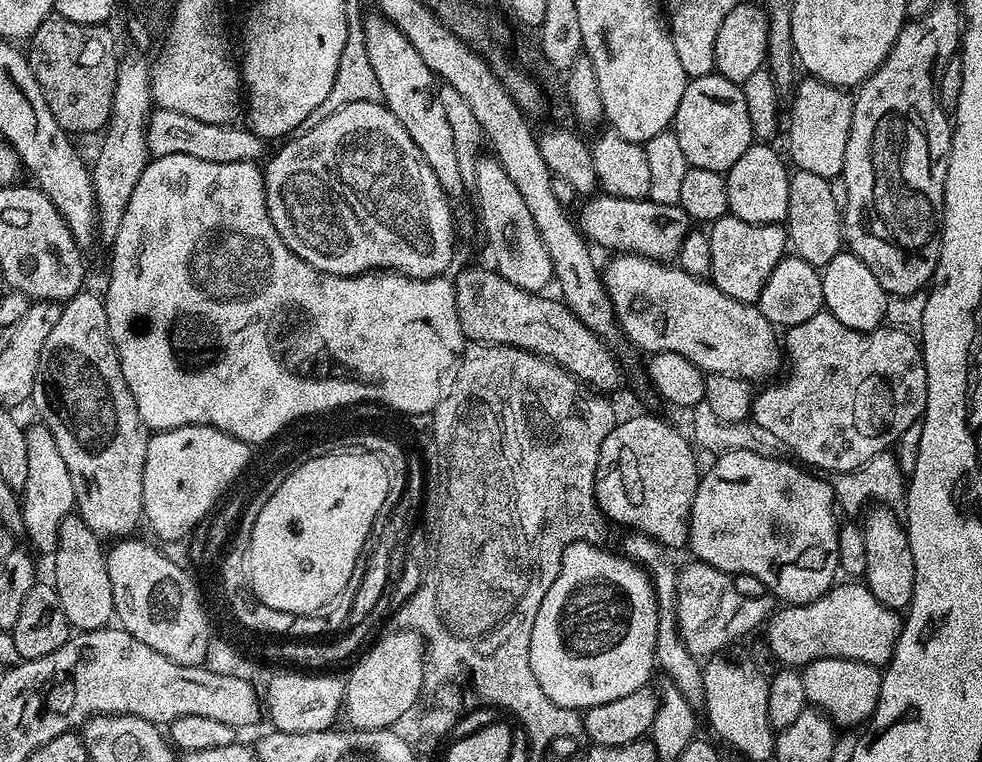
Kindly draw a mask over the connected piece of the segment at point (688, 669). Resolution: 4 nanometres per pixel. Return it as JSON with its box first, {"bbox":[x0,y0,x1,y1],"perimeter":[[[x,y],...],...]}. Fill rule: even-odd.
{"bbox":[619,531,704,714],"perimeter":[[[629,531],[628,537],[621,542],[619,551],[634,564],[640,565],[648,574],[652,582],[652,589],[656,595],[656,609],[658,610],[658,630],[656,631],[656,664],[668,675],[667,681],[675,686],[678,694],[690,702],[690,706],[697,714],[704,711],[704,669],[697,657],[690,655],[680,638],[680,631],[676,625],[676,577],[677,565],[672,565],[669,549],[656,540],[644,536],[641,532]]]}

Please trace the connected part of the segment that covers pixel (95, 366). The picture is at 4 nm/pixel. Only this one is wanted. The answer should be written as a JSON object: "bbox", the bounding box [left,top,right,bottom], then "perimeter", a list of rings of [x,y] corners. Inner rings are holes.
{"bbox":[30,291,150,538],"perimeter":[[[80,291],[61,307],[58,322],[54,322],[54,330],[50,330],[50,338],[46,338],[46,346],[42,350],[30,404],[36,407],[40,415],[37,416],[39,423],[54,434],[54,442],[66,462],[66,470],[70,470],[70,482],[74,482],[76,495],[75,511],[96,536],[128,538],[142,524],[142,474],[146,470],[146,446],[150,430],[142,422],[138,406],[134,406],[134,394],[130,394],[126,378],[122,378],[122,366],[110,338],[104,301],[99,295],[88,291]]]}

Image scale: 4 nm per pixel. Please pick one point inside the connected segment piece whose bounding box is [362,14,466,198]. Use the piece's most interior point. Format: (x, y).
(408, 87)

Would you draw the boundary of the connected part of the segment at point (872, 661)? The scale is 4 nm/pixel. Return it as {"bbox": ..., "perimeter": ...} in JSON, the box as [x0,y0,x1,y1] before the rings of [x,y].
{"bbox":[766,582,902,669],"perimeter":[[[843,582],[837,583],[835,586],[828,589],[826,594],[822,594],[818,599],[812,600],[808,604],[790,604],[780,609],[767,621],[766,629],[768,628],[768,637],[766,637],[766,643],[772,651],[773,657],[784,666],[803,666],[814,662],[815,660],[821,660],[822,658],[842,658],[843,660],[853,660],[854,662],[866,662],[870,666],[874,666],[878,669],[883,669],[888,663],[892,661],[892,655],[896,649],[896,643],[900,637],[900,625],[902,623],[902,616],[895,608],[887,608],[882,602],[878,602],[878,598],[874,598],[874,594],[868,589],[867,583],[864,582]]]}

